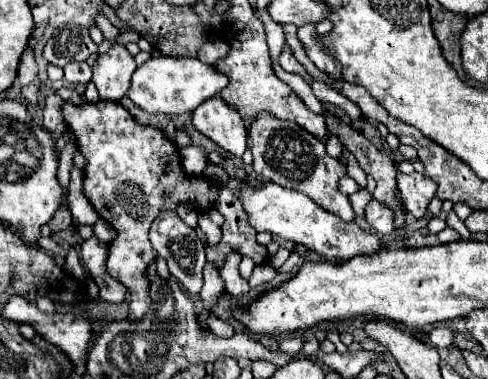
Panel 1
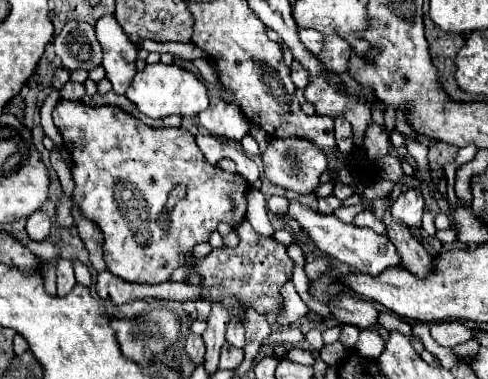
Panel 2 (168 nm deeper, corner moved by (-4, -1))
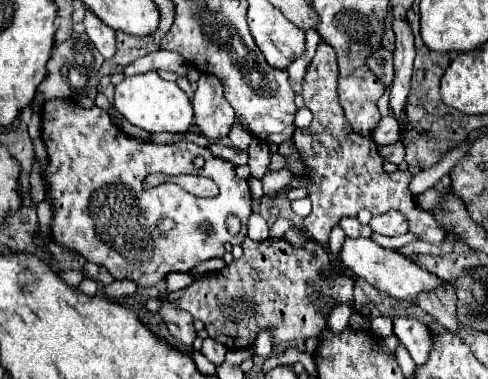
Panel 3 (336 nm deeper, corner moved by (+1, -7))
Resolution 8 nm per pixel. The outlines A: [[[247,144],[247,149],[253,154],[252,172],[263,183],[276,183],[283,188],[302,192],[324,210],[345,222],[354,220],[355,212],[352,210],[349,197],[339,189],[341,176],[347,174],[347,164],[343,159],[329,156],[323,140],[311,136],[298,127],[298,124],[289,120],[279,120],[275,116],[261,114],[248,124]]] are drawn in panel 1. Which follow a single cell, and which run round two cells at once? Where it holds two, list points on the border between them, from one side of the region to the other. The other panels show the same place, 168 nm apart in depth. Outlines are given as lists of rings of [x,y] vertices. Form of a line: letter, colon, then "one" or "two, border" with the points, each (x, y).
A: one

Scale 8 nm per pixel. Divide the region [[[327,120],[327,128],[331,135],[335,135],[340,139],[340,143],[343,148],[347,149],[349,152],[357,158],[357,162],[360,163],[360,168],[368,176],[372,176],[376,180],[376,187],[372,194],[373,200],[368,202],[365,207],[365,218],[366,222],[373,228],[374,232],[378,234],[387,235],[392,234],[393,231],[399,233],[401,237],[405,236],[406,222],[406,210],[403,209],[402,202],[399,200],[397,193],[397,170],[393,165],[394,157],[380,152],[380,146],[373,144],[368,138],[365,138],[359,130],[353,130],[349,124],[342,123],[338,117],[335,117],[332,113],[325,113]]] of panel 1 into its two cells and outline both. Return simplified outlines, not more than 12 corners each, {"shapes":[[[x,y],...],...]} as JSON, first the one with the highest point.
{"shapes":[[[332,113],[329,133],[376,180],[373,200],[391,211],[394,231],[406,234],[407,212],[397,193],[395,158]],[[368,202],[363,218],[378,234],[394,231],[391,211]]]}

